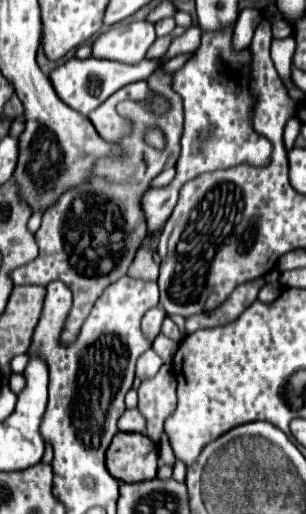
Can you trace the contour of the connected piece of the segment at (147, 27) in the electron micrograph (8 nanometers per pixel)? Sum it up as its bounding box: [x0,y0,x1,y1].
[91,20,155,64]

